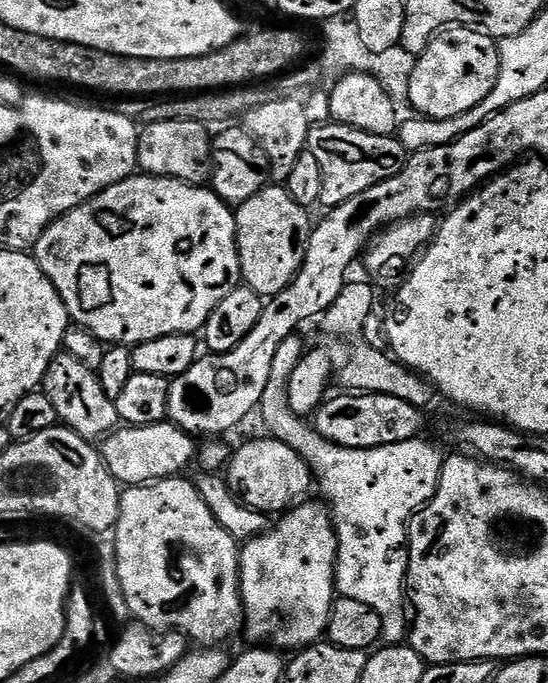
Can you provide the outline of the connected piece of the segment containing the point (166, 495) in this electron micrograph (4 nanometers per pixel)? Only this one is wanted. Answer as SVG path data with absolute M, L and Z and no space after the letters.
M173 478L170 480L157 480L154 484L142 484L139 486L128 486L123 489L122 495L120 497L120 517L118 518L118 522L116 523L116 527L114 529L114 543L116 545L116 557L118 558L118 578L122 578L122 590L126 594L126 602L128 603L129 613L139 623L144 624L147 628L151 628L153 632L157 634L163 634L166 632L180 632L184 637L186 637L189 641L195 642L197 640L197 645L200 646L220 646L220 643L223 640L228 640L232 635L235 634L236 631L241 631L242 625L245 623L244 618L244 598L240 594L240 548L238 547L237 540L234 539L233 536L222 526L217 520L214 518L214 514L210 510L210 506L206 506L206 502L202 498L202 494L198 489L196 489L195 483L191 479L184 480L188 478Z

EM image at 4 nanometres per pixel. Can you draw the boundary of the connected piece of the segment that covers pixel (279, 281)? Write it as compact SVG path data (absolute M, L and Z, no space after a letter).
M269 186L239 204L234 215L243 283L262 298L271 298L287 290L304 266L312 237L314 220L308 217L311 216L309 209L298 206L287 187Z

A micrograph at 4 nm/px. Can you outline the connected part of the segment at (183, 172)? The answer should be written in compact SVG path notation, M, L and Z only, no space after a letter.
M171 120L149 124L140 134L138 164L147 175L168 176L172 180L185 180L188 184L200 186L212 174L212 141L209 129L198 122Z

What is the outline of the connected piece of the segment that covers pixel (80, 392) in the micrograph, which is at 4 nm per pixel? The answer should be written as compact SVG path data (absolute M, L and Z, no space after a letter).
M67 354L57 356L44 376L42 391L50 398L50 402L54 402L54 410L58 410L60 424L71 432L77 432L89 442L96 442L96 439L99 441L116 432L121 423L116 401L108 397L106 390L102 390L99 375L82 366L78 358Z

